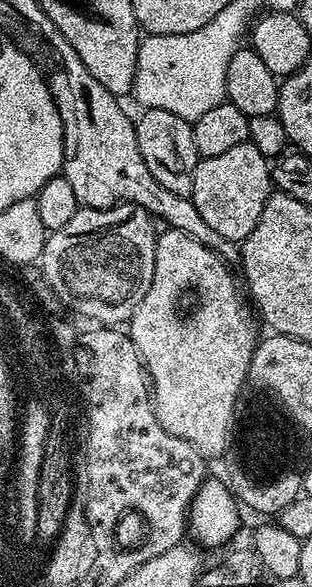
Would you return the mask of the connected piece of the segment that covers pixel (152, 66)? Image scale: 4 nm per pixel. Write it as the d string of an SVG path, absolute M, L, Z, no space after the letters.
M214 19L210 21L213 25L207 22L190 33L149 35L142 40L132 92L141 107L171 111L171 115L179 115L192 123L226 100L227 67L239 52L237 44L246 36L247 27L237 25L237 29L233 29L233 25L217 25Z

